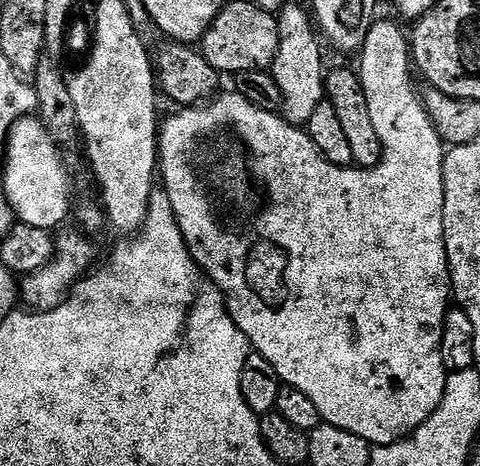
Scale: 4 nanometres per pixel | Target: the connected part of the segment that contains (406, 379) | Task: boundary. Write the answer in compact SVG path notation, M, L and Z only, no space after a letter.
M383 17L376 18L370 29L367 30L367 36L365 37L361 50L358 52L357 58L359 58L357 74L359 78L363 80L365 97L371 102L373 129L377 129L377 137L381 137L381 145L383 146L383 156L377 166L360 169L354 165L349 167L333 165L329 161L325 161L325 157L321 157L321 153L315 148L313 141L308 137L304 128L294 127L292 123L285 122L284 119L274 111L257 109L257 105L249 105L249 101L245 101L245 97L234 93L228 93L228 95L219 93L206 105L196 105L194 107L185 107L176 110L177 113L172 119L164 118L162 120L159 129L159 166L157 171L161 176L162 190L167 192L169 205L177 217L177 225L185 237L185 245L189 249L189 253L193 256L195 262L202 267L204 273L208 275L208 277L217 284L220 291L222 291L223 298L227 300L227 312L233 317L237 329L241 329L241 333L245 333L245 337L248 343L251 344L254 354L265 357L265 361L269 361L269 365L273 365L280 384L292 387L293 389L301 389L301 393L305 393L305 397L309 397L309 401L313 401L313 405L317 405L317 413L322 422L328 423L329 425L337 425L337 429L345 429L375 447L384 447L390 443L397 442L398 439L405 439L407 436L413 434L413 432L435 412L437 405L441 405L441 397L445 393L445 381L449 374L441 361L441 333L445 325L445 317L449 310L449 304L453 299L451 270L447 264L447 250L445 249L445 221L443 220L445 217L445 185L443 184L445 144L441 136L437 133L437 129L433 125L429 113L423 107L420 92L418 90L415 92L415 83L411 80L411 75L413 76L413 60L411 58L409 39L405 31L402 31L391 19L383 19Z

